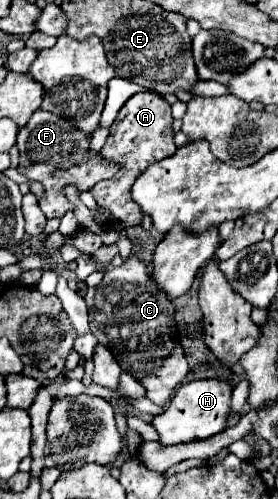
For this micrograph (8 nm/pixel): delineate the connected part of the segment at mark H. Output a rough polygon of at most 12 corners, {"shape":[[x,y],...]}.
{"shape":[[230,381],[180,385],[152,425],[162,445],[228,427]]}

